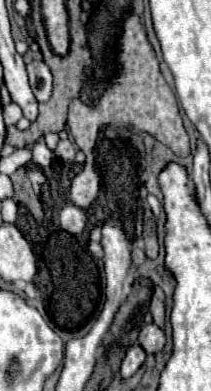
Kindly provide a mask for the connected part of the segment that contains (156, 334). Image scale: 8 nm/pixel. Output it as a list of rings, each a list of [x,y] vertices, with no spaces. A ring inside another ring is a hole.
[[[152,322],[152,324],[144,324],[144,326],[140,328],[138,342],[140,342],[140,346],[142,346],[148,354],[156,354],[158,350],[162,350],[162,348],[164,348],[166,338],[164,338],[162,328],[160,328],[160,326],[156,326],[156,324]]]

